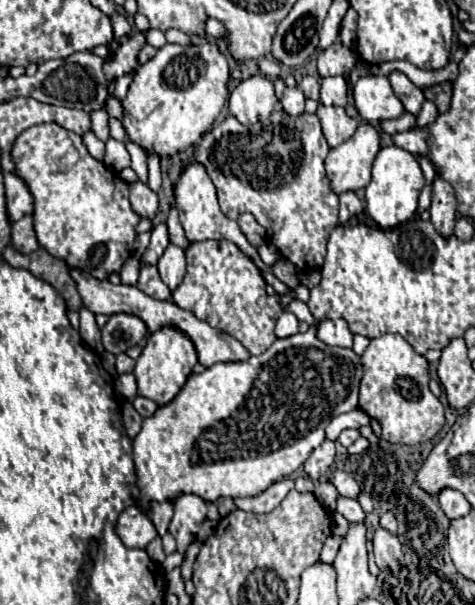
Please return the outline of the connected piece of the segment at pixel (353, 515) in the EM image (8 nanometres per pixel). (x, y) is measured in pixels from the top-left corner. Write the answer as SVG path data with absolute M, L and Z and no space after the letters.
M338 498L336 512L342 514L348 522L364 522L364 520L366 520L364 510L362 510L360 504L358 504L356 500L352 500L352 498Z

